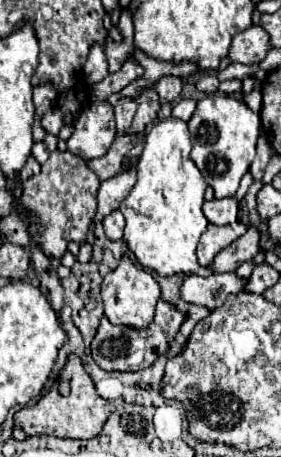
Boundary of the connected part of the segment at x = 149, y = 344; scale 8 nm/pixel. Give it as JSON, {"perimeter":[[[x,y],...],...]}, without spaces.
{"perimeter":[[[165,301],[157,303],[155,321],[145,329],[129,329],[125,325],[111,325],[109,319],[103,317],[99,327],[97,327],[97,333],[93,337],[93,343],[91,343],[91,357],[105,371],[139,371],[139,369],[147,369],[147,367],[151,367],[155,363],[155,359],[159,355],[165,353],[167,343],[175,337],[175,333],[179,331],[183,319],[185,319],[185,315],[177,313],[177,309],[173,309],[173,305],[165,305]]]}

